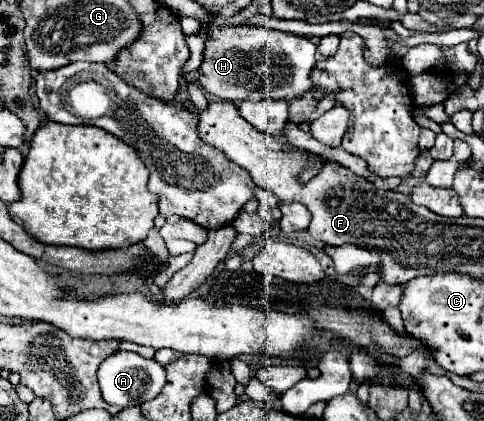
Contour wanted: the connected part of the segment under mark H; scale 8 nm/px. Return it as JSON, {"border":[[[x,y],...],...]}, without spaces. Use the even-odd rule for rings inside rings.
{"border":[[[226,24],[208,26],[202,64],[198,68],[200,86],[224,102],[244,100],[294,100],[312,88],[310,72],[316,64],[316,46],[306,36],[278,32],[266,26]]]}

